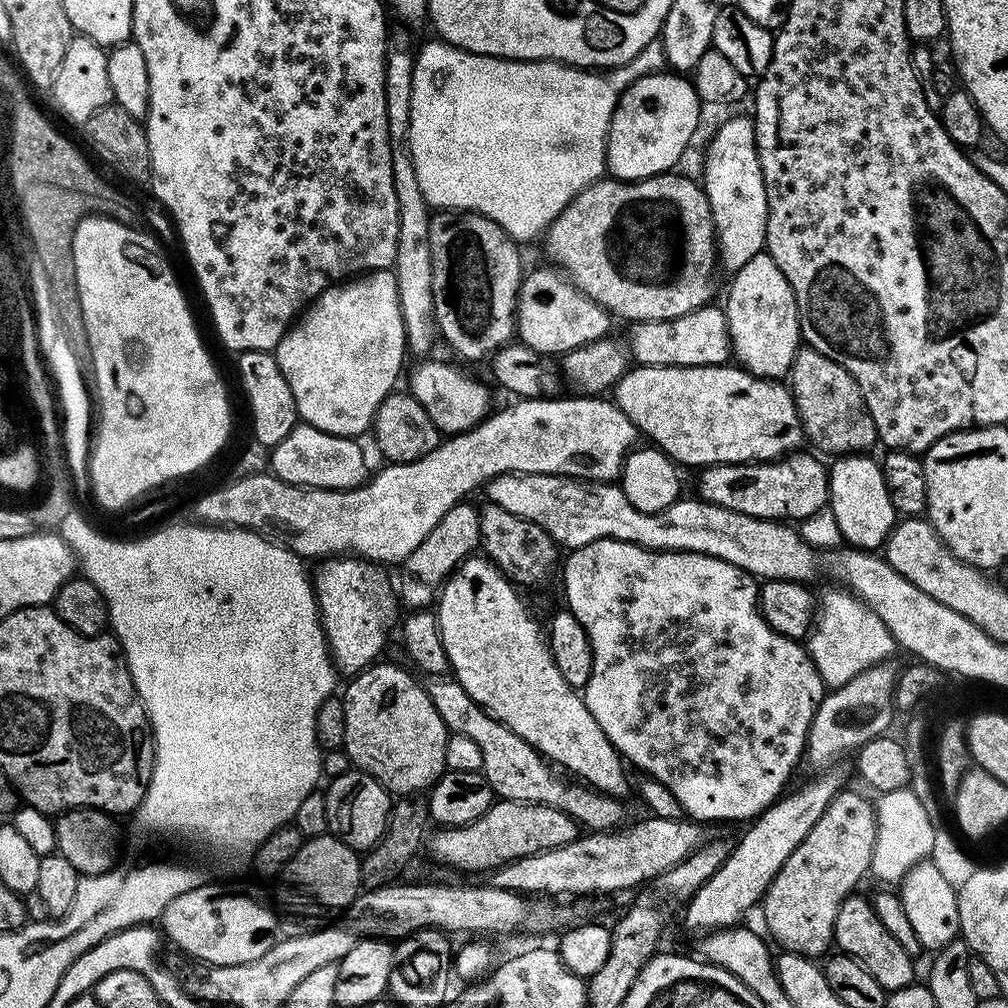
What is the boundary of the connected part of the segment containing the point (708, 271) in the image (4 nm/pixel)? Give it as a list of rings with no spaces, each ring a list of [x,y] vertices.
[[[675,171],[661,172],[659,176],[648,176],[644,180],[617,180],[615,178],[601,178],[595,180],[588,187],[582,189],[574,199],[565,206],[554,218],[554,222],[543,233],[544,252],[549,256],[551,263],[561,273],[566,274],[567,279],[578,291],[586,294],[596,304],[602,305],[613,317],[621,316],[627,322],[639,322],[641,320],[673,320],[687,312],[695,312],[696,309],[705,307],[712,296],[712,264],[717,263],[716,231],[712,225],[712,211],[708,205],[708,195],[699,183],[687,180],[684,176],[676,176]]]

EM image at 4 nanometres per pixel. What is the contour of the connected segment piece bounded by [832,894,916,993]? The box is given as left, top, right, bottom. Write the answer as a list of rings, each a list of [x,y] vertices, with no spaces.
[[[853,894],[846,897],[838,910],[838,918],[832,935],[835,947],[843,955],[852,956],[858,962],[862,962],[862,966],[866,966],[866,970],[870,970],[870,974],[878,978],[885,993],[896,992],[900,988],[908,987],[913,983],[915,976],[912,975],[916,972],[915,966],[912,965],[915,964],[913,956],[906,954],[898,938],[894,938],[890,930],[886,930],[882,918],[876,913],[875,903],[869,897],[867,900],[866,897],[860,895]]]

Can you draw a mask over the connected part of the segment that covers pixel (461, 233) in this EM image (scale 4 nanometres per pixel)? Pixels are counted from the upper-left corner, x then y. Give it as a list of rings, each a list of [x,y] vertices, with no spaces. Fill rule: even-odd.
[[[459,210],[433,211],[428,221],[428,241],[435,327],[440,327],[445,342],[462,359],[491,357],[514,336],[516,294],[522,279],[517,241],[480,212]]]

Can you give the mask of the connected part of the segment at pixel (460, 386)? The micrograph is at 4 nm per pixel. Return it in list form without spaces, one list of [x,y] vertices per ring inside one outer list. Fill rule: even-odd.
[[[421,359],[421,364],[412,368],[408,376],[407,391],[430,414],[434,426],[444,434],[466,432],[476,427],[481,420],[489,415],[488,392],[484,388],[475,388],[464,376],[459,376],[448,364],[440,360]]]

